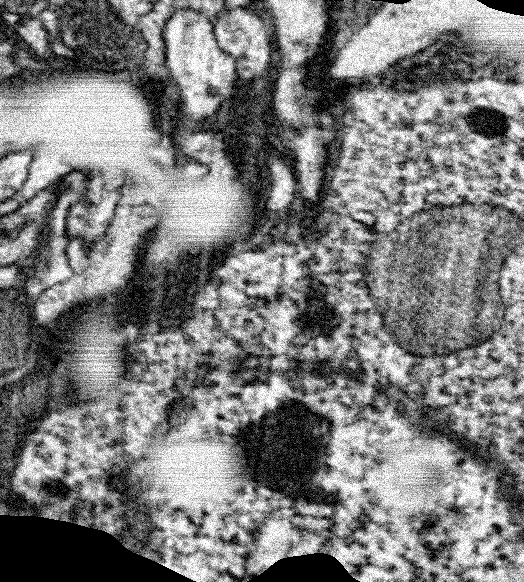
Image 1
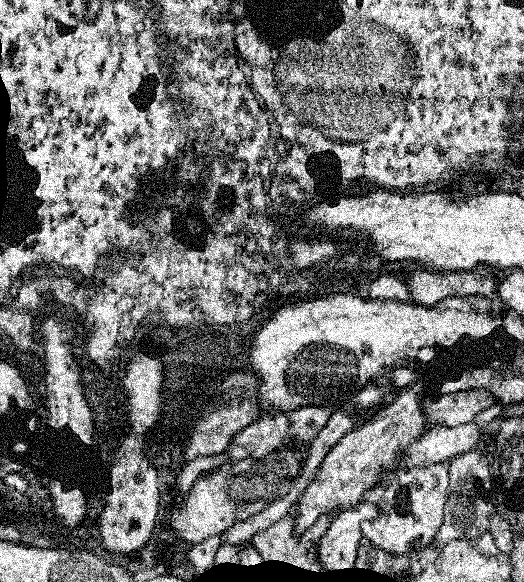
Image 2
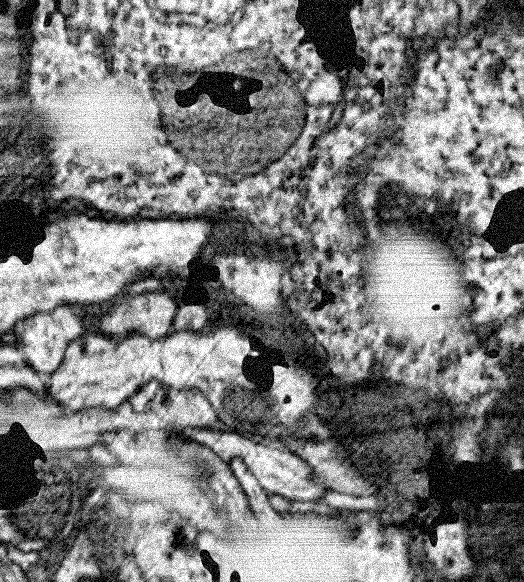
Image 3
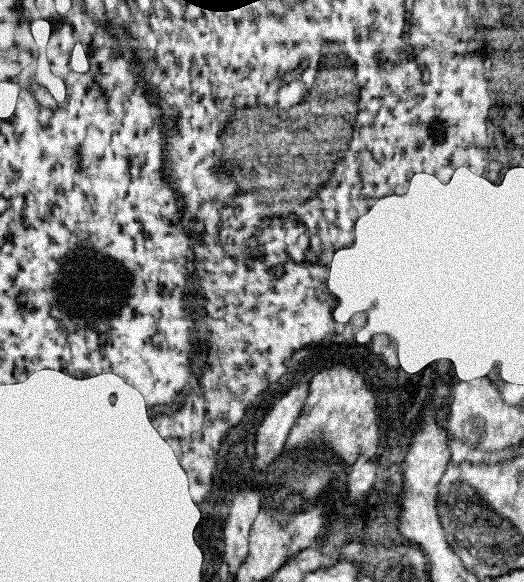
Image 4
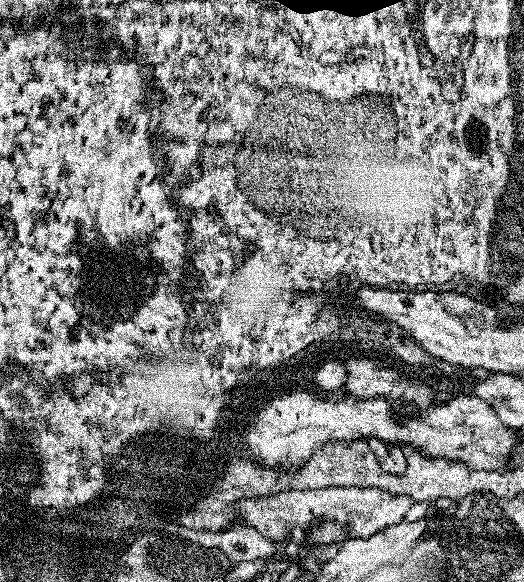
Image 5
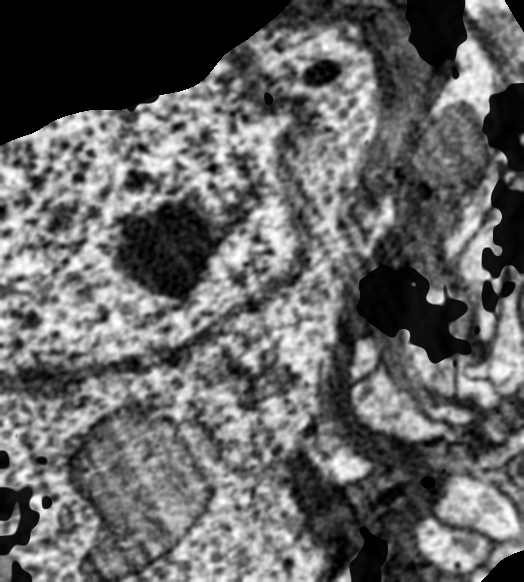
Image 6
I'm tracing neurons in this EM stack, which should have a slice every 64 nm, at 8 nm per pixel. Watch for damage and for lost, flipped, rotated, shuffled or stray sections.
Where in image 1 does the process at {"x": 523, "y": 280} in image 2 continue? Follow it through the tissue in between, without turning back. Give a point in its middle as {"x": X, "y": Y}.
{"x": 240, "y": 32}

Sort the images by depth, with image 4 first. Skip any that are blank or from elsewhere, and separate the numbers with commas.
4, 6, 1, 5, 3, 2

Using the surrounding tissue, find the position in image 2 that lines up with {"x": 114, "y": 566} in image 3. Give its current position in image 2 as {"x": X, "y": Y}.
{"x": 459, "y": 532}

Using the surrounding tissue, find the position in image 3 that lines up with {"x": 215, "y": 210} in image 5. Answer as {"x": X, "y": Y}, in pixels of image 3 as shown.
{"x": 314, "y": 159}

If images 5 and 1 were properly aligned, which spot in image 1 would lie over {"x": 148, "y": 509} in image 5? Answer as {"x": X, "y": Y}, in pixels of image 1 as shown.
{"x": 51, "y": 373}

